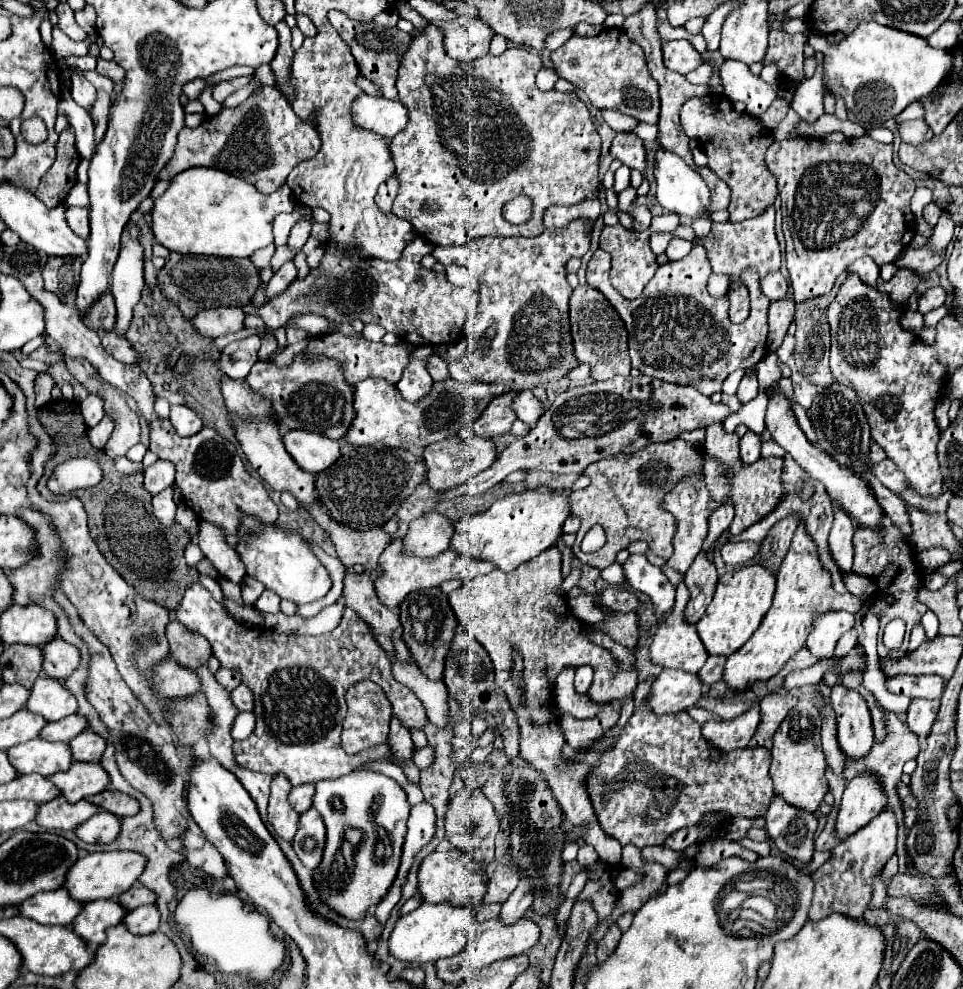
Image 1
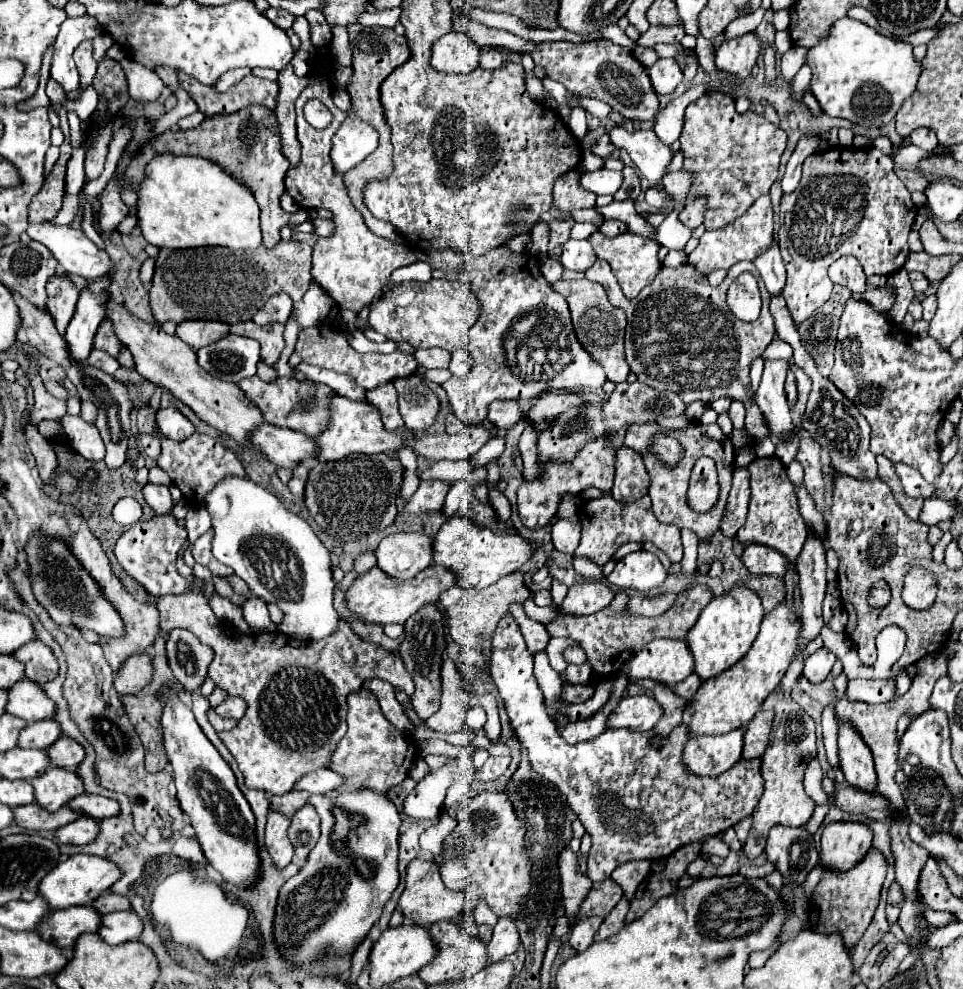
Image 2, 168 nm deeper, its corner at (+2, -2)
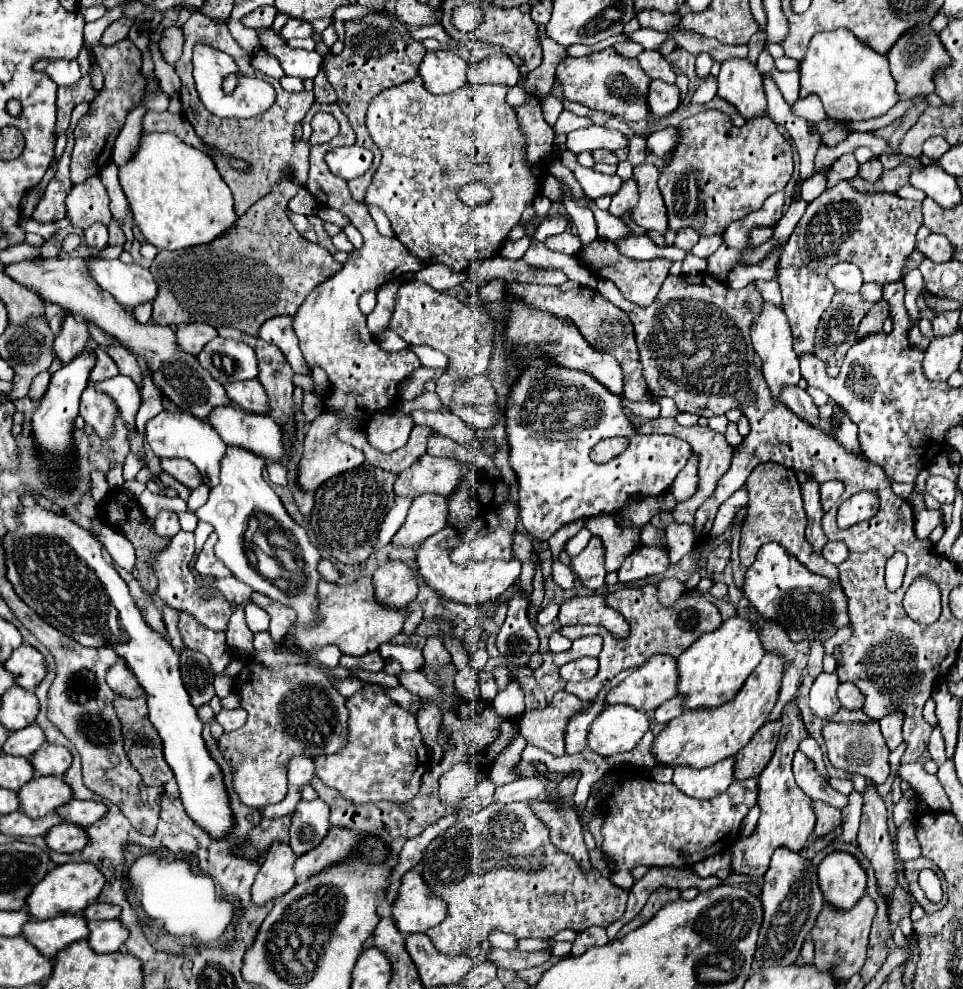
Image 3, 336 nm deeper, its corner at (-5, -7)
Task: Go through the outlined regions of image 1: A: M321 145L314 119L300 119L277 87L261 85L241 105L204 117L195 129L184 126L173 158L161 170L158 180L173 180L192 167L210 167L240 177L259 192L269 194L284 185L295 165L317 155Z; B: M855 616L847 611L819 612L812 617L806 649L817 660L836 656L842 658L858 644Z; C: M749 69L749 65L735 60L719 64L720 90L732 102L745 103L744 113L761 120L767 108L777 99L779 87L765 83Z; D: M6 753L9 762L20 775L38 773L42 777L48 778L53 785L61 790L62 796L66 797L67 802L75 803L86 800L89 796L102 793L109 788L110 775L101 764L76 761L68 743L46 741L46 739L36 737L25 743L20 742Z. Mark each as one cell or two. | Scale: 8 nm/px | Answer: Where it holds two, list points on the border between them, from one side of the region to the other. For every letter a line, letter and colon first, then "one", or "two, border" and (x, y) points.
A: one
B: two, border (853, 628), (849, 628), (836, 641), (833, 650), (834, 655)
C: one
D: two, border (76, 761), (66, 770), (54, 772), (48, 778)

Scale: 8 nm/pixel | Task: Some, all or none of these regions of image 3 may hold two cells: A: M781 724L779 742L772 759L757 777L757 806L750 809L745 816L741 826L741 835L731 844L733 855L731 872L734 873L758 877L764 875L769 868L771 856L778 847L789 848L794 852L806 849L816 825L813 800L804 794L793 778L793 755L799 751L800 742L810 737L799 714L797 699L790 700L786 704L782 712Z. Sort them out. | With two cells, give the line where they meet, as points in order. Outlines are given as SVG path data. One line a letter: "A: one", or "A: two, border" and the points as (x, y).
A: two, border (757, 804), (759, 813), (755, 828), (751, 834), (740, 836)

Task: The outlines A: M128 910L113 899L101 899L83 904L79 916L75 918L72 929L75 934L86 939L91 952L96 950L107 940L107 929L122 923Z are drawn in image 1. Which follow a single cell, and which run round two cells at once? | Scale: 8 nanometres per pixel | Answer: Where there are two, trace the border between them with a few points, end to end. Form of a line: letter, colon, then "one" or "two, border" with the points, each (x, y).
A: one

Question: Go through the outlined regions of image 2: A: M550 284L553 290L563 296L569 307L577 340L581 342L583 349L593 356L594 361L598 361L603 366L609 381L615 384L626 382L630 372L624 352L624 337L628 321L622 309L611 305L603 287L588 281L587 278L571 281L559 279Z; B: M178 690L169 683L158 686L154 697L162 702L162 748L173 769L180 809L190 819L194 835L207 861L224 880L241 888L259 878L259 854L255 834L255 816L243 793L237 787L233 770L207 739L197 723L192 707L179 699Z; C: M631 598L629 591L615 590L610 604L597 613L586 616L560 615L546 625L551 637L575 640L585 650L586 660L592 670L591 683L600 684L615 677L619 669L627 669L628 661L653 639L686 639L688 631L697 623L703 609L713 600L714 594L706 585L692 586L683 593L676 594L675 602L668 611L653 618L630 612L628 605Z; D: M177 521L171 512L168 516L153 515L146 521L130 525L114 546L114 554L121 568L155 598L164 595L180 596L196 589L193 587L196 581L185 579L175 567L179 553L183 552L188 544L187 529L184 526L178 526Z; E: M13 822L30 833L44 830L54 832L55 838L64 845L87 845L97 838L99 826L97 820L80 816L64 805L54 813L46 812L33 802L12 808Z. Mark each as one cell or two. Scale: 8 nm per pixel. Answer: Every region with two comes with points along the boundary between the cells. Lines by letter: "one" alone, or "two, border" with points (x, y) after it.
A: one
B: one
C: one
D: one
E: two, border (80, 816), (63, 824), (54, 832)

